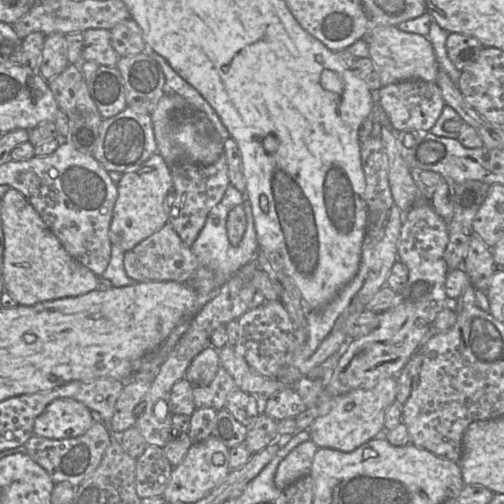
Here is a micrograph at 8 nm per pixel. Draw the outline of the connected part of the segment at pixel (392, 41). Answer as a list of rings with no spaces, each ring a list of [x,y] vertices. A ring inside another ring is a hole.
[[[380,26],[366,35],[369,57],[377,67],[382,86],[404,80],[436,82],[438,62],[432,43],[428,37],[402,31],[398,26]]]

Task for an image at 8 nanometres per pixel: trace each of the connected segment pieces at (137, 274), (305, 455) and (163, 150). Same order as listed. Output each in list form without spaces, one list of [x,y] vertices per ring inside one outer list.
[[[168,222],[159,231],[147,237],[124,254],[126,274],[135,282],[177,281],[187,282],[199,267],[199,261],[189,246]]]
[[[309,439],[295,447],[279,464],[275,485],[281,491],[296,480],[308,475],[318,446]]]
[[[173,92],[165,93],[150,114],[157,153],[170,166],[179,162],[200,165],[215,163],[224,153],[223,139],[218,135],[206,114],[191,108],[188,102]]]

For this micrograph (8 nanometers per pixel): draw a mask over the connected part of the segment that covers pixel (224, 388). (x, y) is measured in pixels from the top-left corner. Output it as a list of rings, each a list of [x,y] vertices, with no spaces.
[[[221,366],[215,378],[207,386],[193,388],[194,403],[197,408],[213,408],[216,411],[225,409],[228,394],[238,389],[232,376]]]

